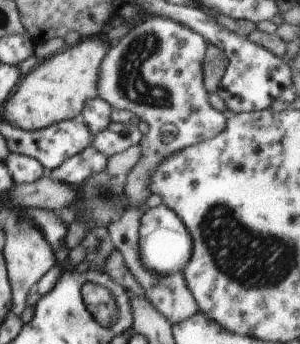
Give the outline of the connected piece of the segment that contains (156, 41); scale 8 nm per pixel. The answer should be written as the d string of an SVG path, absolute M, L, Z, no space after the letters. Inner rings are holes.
M144 17L142 23L136 25L123 38L110 44L105 59L101 61L101 69L99 69L99 81L97 81L97 93L99 98L105 100L112 109L127 110L135 113L138 121L147 121L149 131L145 133L140 141L141 159L137 165L126 175L123 187L125 187L125 195L129 197L129 207L125 209L125 213L121 213L121 219L113 221L106 226L109 230L110 240L113 241L116 249L120 251L125 265L130 268L133 277L137 283L141 283L141 287L145 289L147 299L153 304L153 307L166 317L172 324L181 323L189 317L193 317L198 311L198 303L195 301L193 294L187 287L184 275L177 271L173 275L165 275L165 277L157 277L153 275L149 269L141 263L141 249L139 249L138 231L140 219L143 215L141 211L141 203L147 201L151 197L149 191L149 179L155 173L155 169L173 153L181 151L192 145L197 145L202 141L211 139L219 135L225 129L225 115L211 106L207 97L208 91L204 84L203 62L207 53L207 40L201 37L199 32L195 33L189 27L171 21L166 17Z

